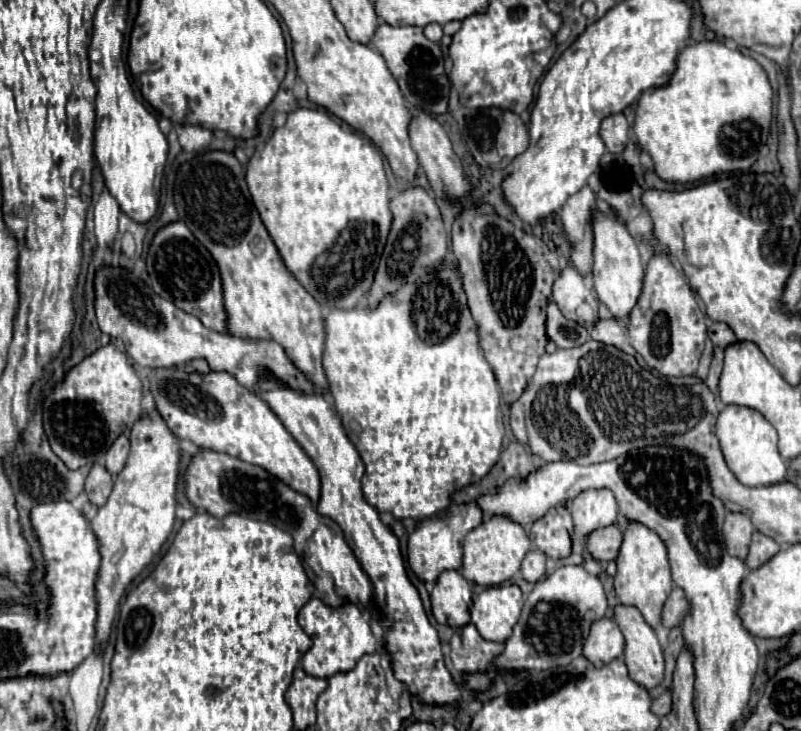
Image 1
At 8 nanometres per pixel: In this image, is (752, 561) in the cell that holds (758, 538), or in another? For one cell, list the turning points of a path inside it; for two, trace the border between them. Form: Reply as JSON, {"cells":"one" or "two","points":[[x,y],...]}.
{"cells":"one","points":[[755,549]]}

